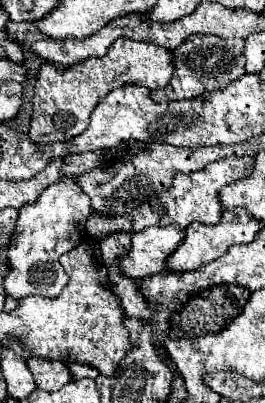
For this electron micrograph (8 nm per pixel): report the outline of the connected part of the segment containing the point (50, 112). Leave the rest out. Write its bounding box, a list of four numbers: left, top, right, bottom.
[28,38,172,144]

